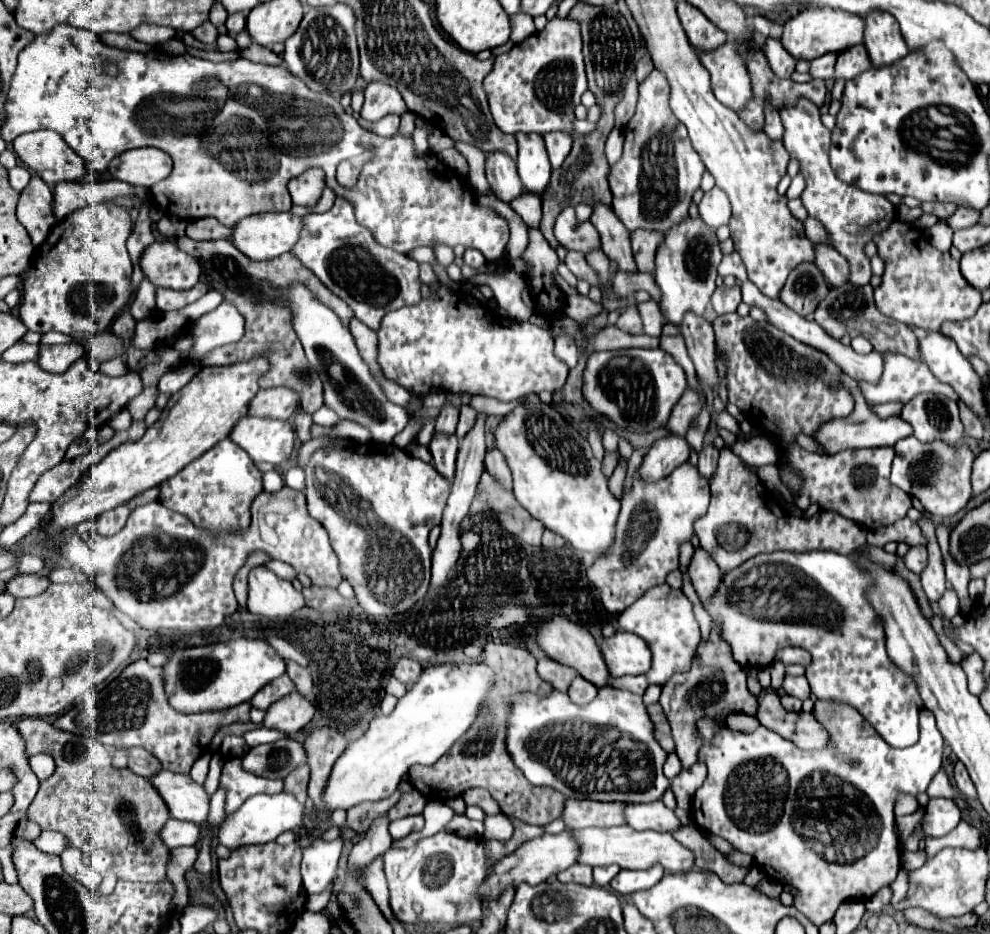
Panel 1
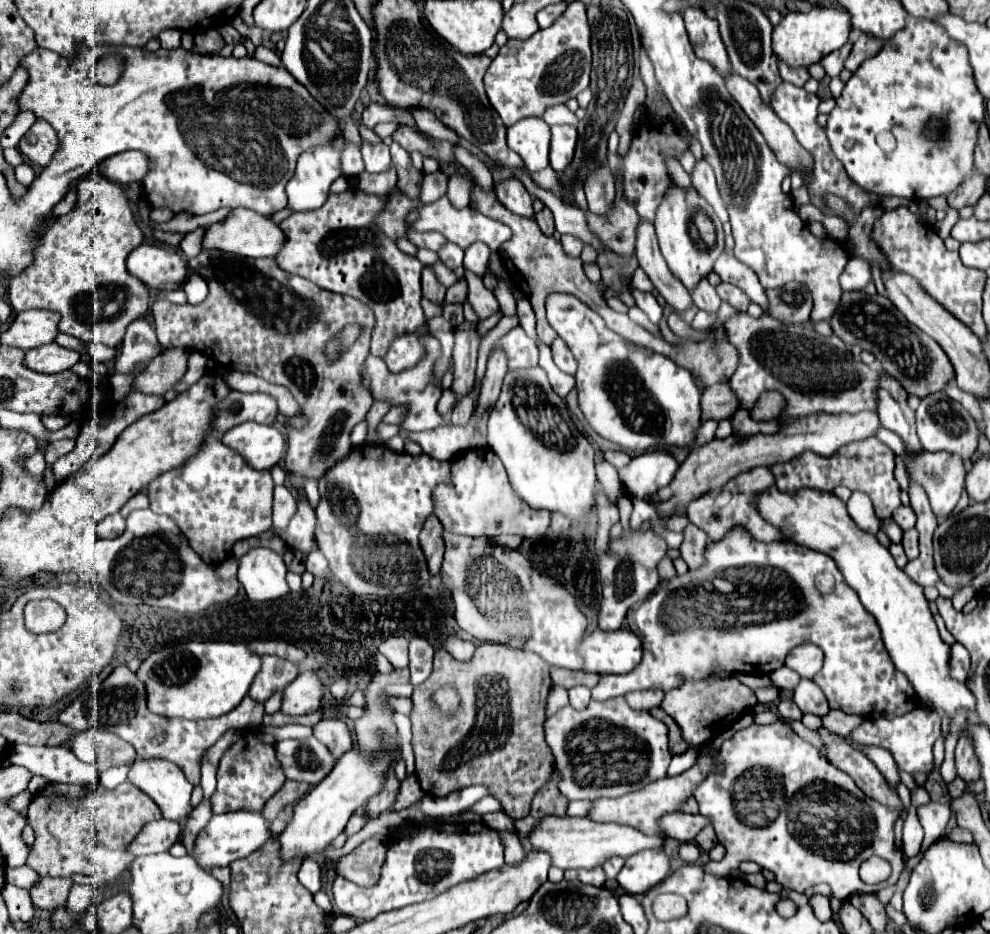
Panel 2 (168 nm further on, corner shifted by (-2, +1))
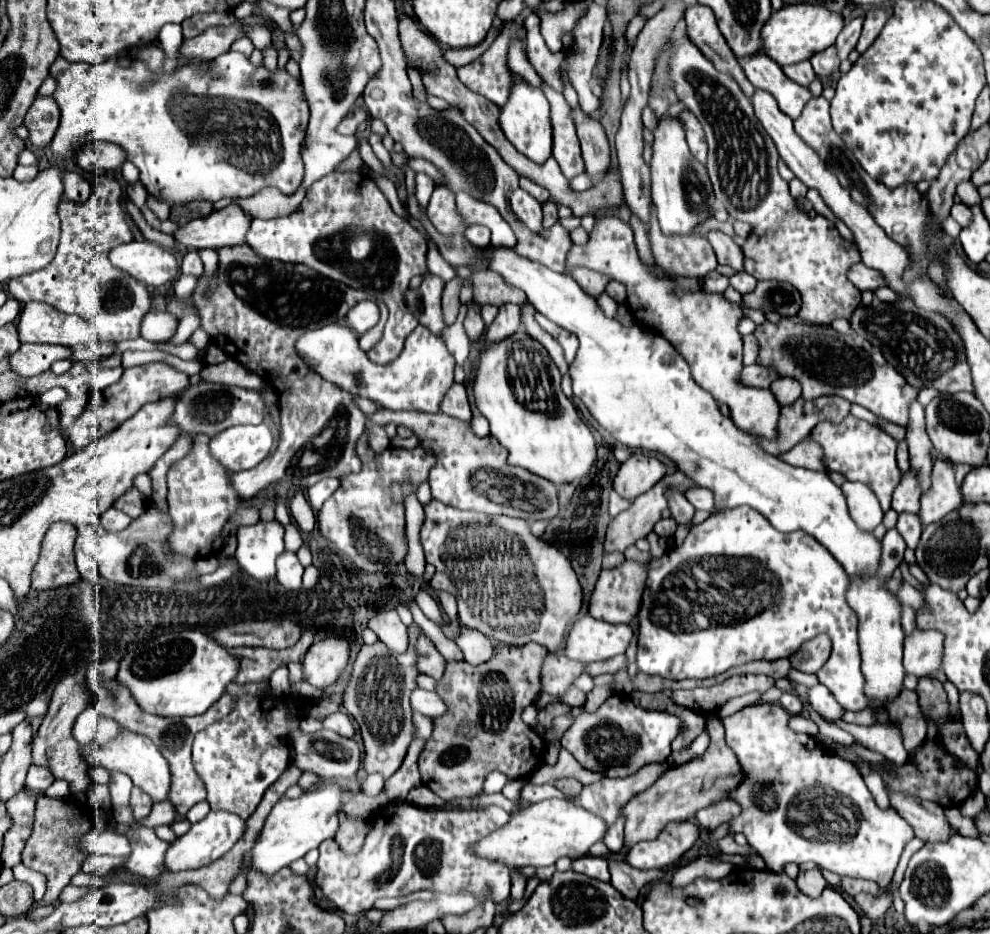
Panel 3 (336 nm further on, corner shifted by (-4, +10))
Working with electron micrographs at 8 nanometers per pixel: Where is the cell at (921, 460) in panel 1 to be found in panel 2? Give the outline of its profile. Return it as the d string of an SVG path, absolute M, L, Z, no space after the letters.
M887 428L879 430L879 434L875 434L875 436L881 442L885 442L897 456L903 458L909 482L919 484L927 492L927 496L931 500L931 506L933 506L933 512L937 514L939 520L945 520L951 514L951 510L957 506L957 502L961 498L961 492L965 490L965 474L967 474L967 470L965 470L963 460L959 456L955 456L955 454L949 454L949 452L935 452L935 454L931 454L927 450L921 450L919 454L909 454L905 442L895 432L891 432Z

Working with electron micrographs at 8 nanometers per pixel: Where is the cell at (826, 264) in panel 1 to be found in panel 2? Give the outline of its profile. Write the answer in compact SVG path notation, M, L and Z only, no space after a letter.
M851 258L841 274L841 288L843 290L863 290L871 280L871 266L863 258Z

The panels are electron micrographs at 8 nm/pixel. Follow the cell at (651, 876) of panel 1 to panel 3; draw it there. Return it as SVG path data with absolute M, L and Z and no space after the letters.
M691 821L667 823L653 841L639 841L627 853L627 863L637 869L661 869L673 865L699 839L699 825Z

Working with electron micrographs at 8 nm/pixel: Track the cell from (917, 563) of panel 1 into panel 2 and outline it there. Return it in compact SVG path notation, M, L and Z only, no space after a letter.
M907 530L903 534L901 546L905 548L905 554L909 560L915 560L919 556L919 546L917 546L917 530Z

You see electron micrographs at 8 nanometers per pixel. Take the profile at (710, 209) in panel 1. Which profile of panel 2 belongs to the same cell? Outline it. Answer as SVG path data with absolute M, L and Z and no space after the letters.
M705 160L697 162L697 166L695 166L691 176L693 176L693 186L699 192L699 196L705 198L713 206L713 210L719 216L721 222L729 222L729 214L727 214L725 202L723 202L723 198L719 194L719 188L717 188L717 182L715 182L715 174L713 174L711 166Z

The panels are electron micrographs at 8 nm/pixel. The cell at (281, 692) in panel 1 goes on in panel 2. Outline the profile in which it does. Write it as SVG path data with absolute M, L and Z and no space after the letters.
M263 656L263 670L259 672L259 678L255 678L255 682L251 684L249 696L255 702L265 702L273 696L273 692L287 688L295 678L297 678L295 666L291 666L291 662L275 658L275 656Z

